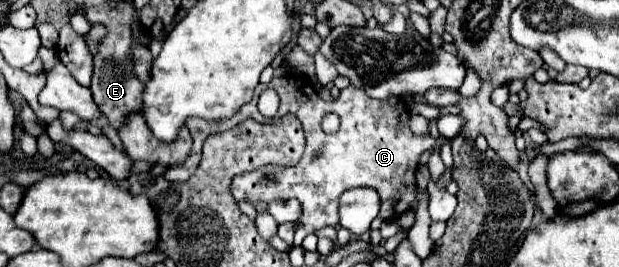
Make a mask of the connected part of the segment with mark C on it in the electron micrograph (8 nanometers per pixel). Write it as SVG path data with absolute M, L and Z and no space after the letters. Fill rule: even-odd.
M305 75L273 77L269 89L277 91L279 95L279 113L293 113L301 121L301 125L305 125L307 147L295 167L267 165L251 173L237 175L231 189L237 201L249 199L255 205L257 201L271 203L273 199L299 199L303 205L303 215L295 223L295 247L301 245L305 235L315 233L315 229L337 225L339 197L345 189L351 187L371 187L379 193L381 207L378 216L384 221L397 219L401 213L417 205L415 211L421 223L425 223L425 227L429 225L429 193L421 191L415 185L415 173L419 157L435 145L435 139L429 133L415 135L409 129L411 115L403 99L373 99L367 97L365 91L349 85L341 91L341 97L337 101L327 103L315 93ZM327 113L337 113L341 119L341 127L333 135L325 135L321 129L321 119ZM317 151L321 155L315 159L313 153Z

